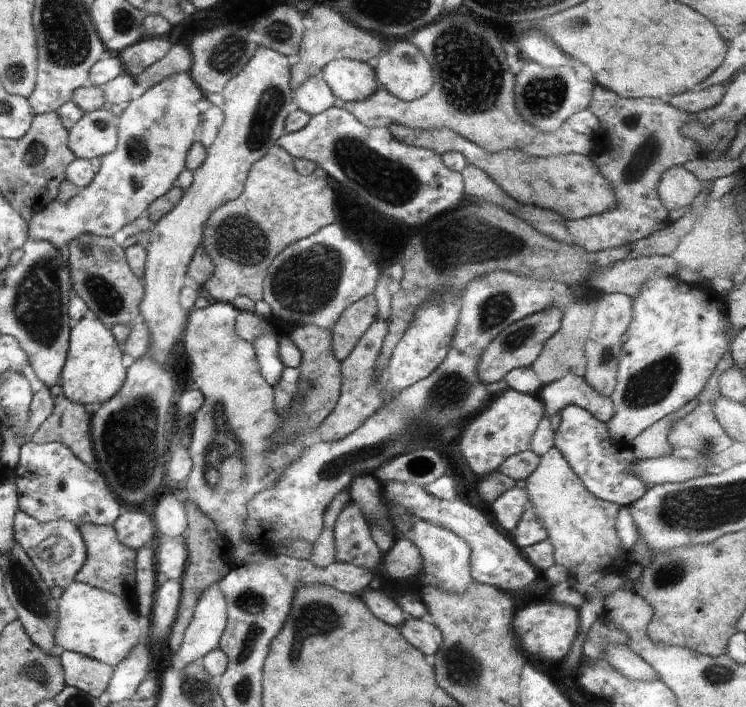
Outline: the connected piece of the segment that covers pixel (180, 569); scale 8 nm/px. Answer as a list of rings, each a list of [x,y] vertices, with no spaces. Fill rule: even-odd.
[[[158,537],[153,547],[159,579],[180,580],[188,564],[188,550],[184,540]]]

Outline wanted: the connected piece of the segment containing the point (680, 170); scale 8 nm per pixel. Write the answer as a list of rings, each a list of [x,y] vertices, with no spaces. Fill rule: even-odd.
[[[682,164],[673,166],[662,174],[658,183],[658,196],[668,212],[678,210],[694,202],[694,198],[713,185],[712,180],[700,180],[687,171]]]

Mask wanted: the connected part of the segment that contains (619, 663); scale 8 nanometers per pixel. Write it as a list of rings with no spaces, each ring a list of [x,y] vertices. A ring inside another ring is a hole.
[[[618,646],[616,650],[610,648],[606,654],[608,664],[628,680],[656,680],[656,672],[648,666],[640,656],[636,656],[628,646]]]

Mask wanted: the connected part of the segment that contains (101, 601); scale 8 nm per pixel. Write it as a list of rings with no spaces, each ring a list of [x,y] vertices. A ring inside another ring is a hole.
[[[76,581],[63,590],[57,599],[60,624],[54,638],[59,651],[78,652],[114,669],[132,652],[132,648],[144,644],[149,638],[150,619],[140,616],[136,609],[128,608],[128,600],[122,596]]]

